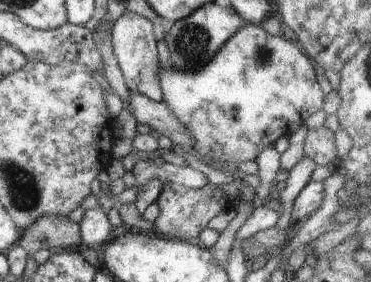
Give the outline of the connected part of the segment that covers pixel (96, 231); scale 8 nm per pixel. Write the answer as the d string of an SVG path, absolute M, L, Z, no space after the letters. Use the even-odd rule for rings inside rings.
M101 207L88 209L80 222L82 243L89 248L101 251L105 247L107 237L114 229ZM112 227L112 228L111 228Z

